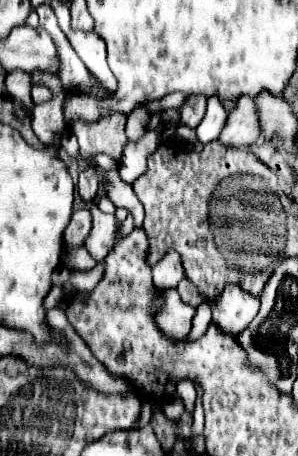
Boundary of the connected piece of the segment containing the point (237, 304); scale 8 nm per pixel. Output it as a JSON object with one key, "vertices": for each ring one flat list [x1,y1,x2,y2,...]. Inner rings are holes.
{"vertices":[[228,285,220,295,220,301,212,303,212,319,222,333,238,335,256,317,258,307,258,297,242,291,236,285]]}

